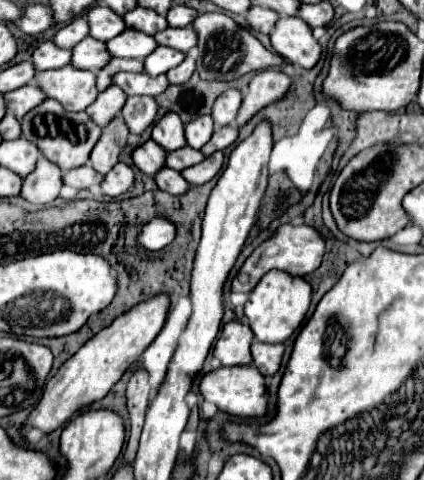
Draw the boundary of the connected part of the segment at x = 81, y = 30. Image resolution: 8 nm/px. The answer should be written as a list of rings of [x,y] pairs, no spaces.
[[[79,16],[75,20],[71,20],[69,24],[65,24],[63,28],[57,30],[57,34],[53,36],[53,44],[57,44],[59,48],[67,48],[71,50],[77,42],[81,42],[85,36],[89,34],[89,26],[85,16]]]

